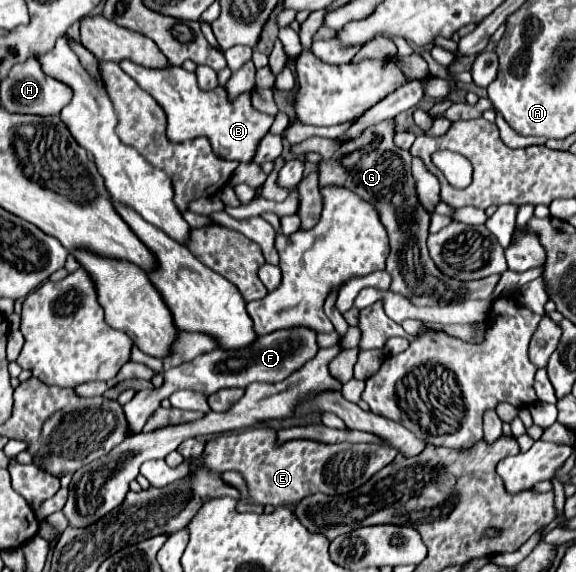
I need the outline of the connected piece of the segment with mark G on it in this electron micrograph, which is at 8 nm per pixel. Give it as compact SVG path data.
M383 121L379 125L369 127L359 139L349 143L335 143L333 139L311 137L303 143L291 147L295 157L305 157L305 153L315 151L323 157L319 163L319 187L345 187L359 195L363 201L371 203L377 213L379 221L383 223L389 235L389 257L387 257L387 271L393 275L395 293L405 295L411 299L413 305L447 305L451 301L461 299L489 299L501 275L489 275L477 281L459 281L443 275L427 251L427 237L429 237L429 213L419 203L415 191L415 179L411 175L411 155L409 151L397 151L393 143L393 121Z

